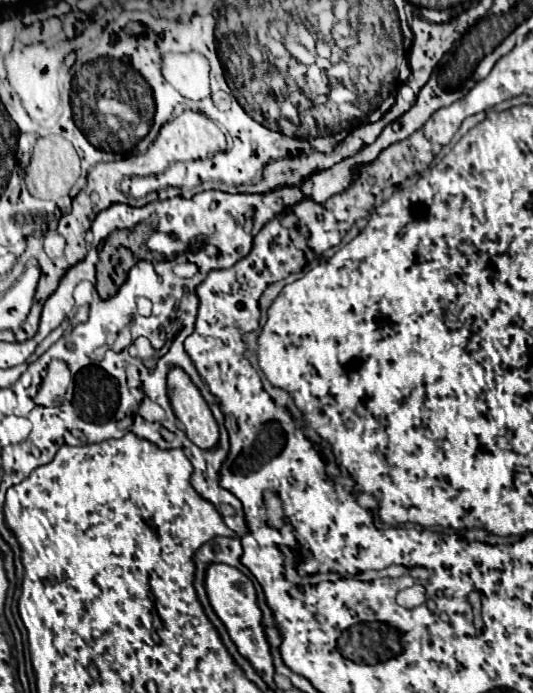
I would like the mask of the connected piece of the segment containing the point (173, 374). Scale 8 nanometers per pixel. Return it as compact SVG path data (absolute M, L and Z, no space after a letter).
M171 367L167 373L169 403L175 417L183 423L187 437L201 449L213 449L219 441L219 429L209 405L181 367Z

